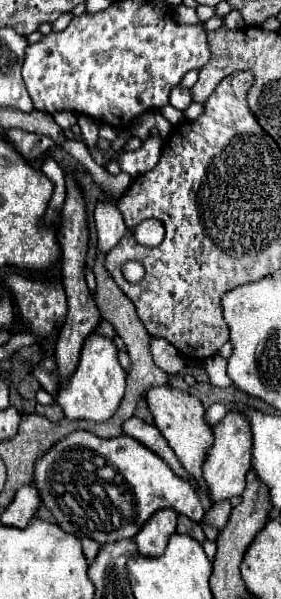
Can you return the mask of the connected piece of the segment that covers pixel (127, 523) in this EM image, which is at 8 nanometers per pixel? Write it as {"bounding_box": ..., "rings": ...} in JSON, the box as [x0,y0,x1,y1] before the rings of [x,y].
{"bounding_box":[34,430,204,546],"rings":[[[84,430],[72,432],[36,462],[34,486],[38,486],[44,506],[54,514],[62,530],[78,538],[90,536],[100,546],[120,538],[134,538],[142,524],[164,508],[186,514],[194,522],[204,518],[194,486],[176,476],[160,456],[126,434],[102,440]]]}

